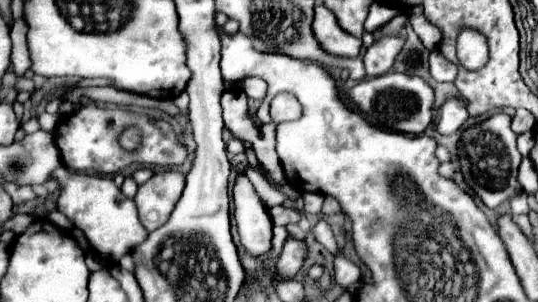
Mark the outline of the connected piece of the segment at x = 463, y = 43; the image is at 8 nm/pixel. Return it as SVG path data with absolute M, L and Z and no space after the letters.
M462 29L458 35L458 59L466 69L482 69L488 61L486 39L474 29Z

